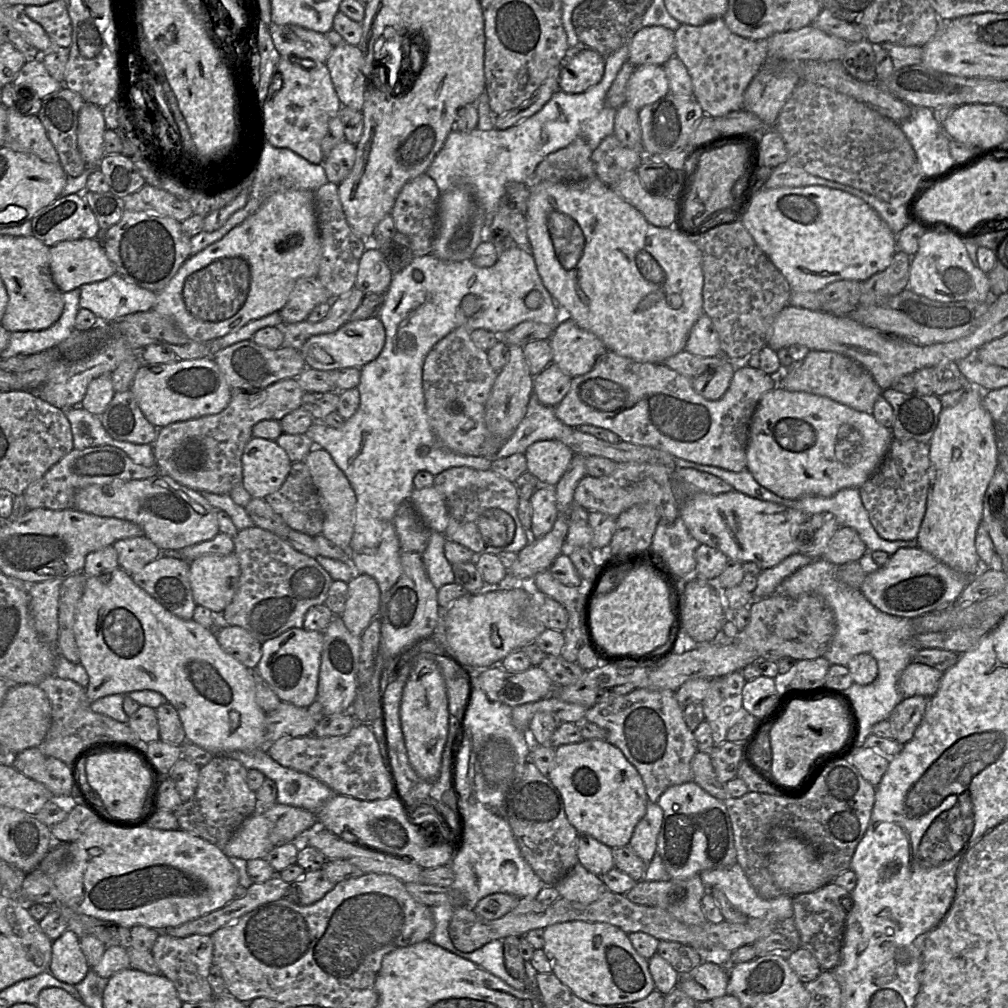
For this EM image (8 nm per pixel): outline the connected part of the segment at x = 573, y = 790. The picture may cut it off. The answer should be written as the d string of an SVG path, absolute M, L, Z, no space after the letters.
M606 740L561 745L555 749L553 768L547 777L559 791L566 817L579 834L588 834L611 849L629 844L636 825L646 813L649 800L640 774L620 749Z

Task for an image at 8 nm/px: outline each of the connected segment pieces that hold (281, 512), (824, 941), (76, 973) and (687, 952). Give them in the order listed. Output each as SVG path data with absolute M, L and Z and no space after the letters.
M292 463L284 483L264 499L291 529L316 537L322 532L324 513L307 465Z
M829 882L822 888L809 893L803 893L793 898L794 922L800 935L800 947L807 949L817 959L824 971L833 970L840 962L841 949L843 946L846 919L852 908L851 892L843 887Z
M66 930L52 944L49 971L57 980L75 986L90 970L80 946L80 938L71 930Z
M660 940L656 953L660 955L663 959L665 959L667 962L669 962L670 965L679 974L690 972L694 968L698 967L702 962L704 962L704 960L706 960L702 952L699 952L688 945L673 941Z

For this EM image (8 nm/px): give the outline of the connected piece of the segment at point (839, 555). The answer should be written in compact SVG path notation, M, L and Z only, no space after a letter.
M839 527L820 558L835 565L842 565L860 560L867 552L867 547L856 530Z

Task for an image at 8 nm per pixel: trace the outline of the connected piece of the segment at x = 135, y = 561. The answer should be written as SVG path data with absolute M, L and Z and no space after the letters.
M144 535L121 539L113 544L119 567L133 574L161 555L161 550Z

